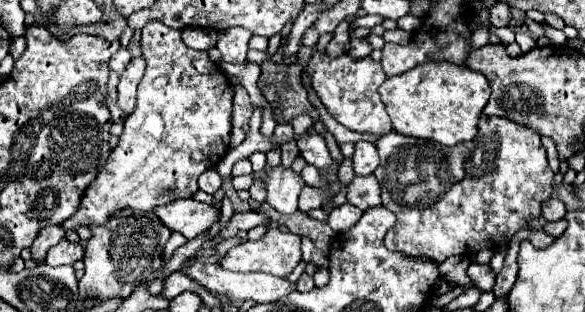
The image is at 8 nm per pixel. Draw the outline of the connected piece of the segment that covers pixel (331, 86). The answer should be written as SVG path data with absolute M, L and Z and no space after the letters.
M315 52L305 68L311 76L313 90L325 104L327 112L349 130L361 132L361 134L373 134L383 136L391 130L389 114L385 112L379 96L379 86L385 80L385 72L379 62L371 58L351 58L347 54L339 58L327 58L323 52Z

